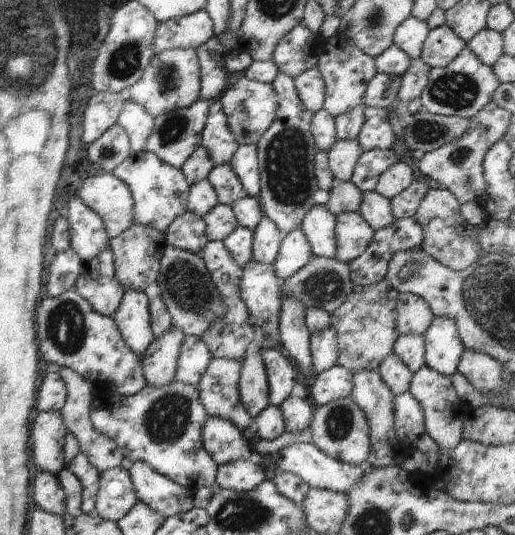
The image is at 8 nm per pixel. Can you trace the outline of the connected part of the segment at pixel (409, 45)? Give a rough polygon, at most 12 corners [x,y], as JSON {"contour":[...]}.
{"contour":[[411,16],[397,27],[394,44],[419,59],[429,31]]}

